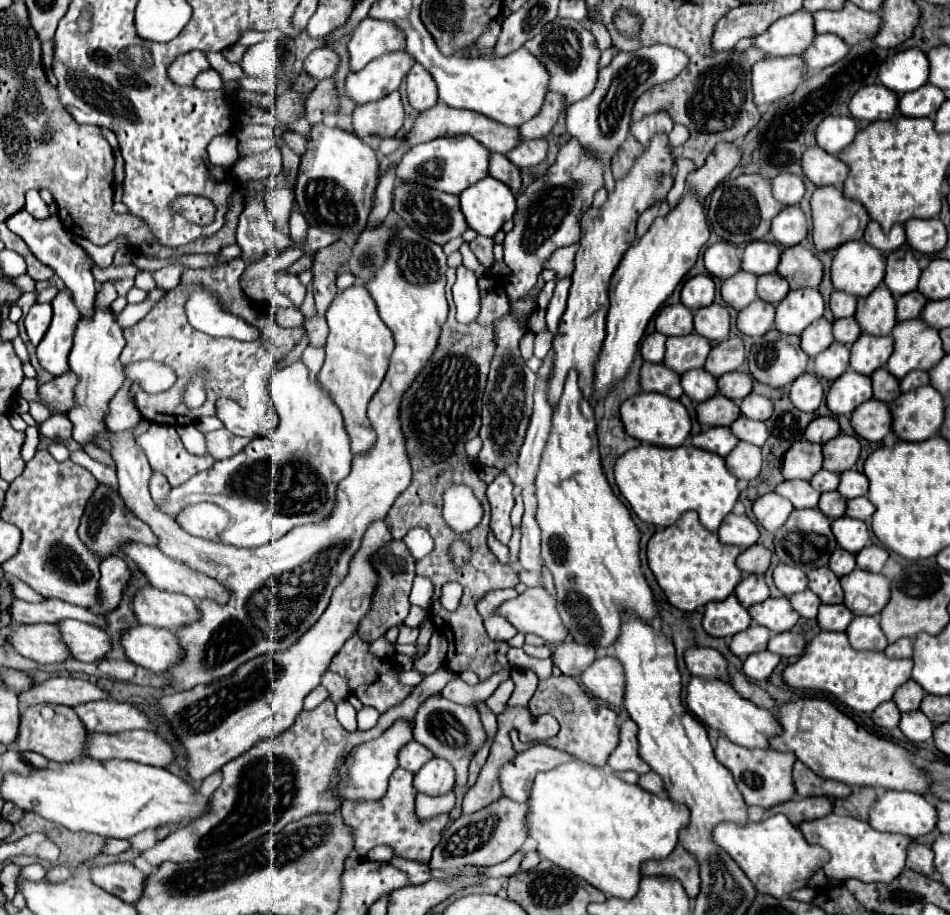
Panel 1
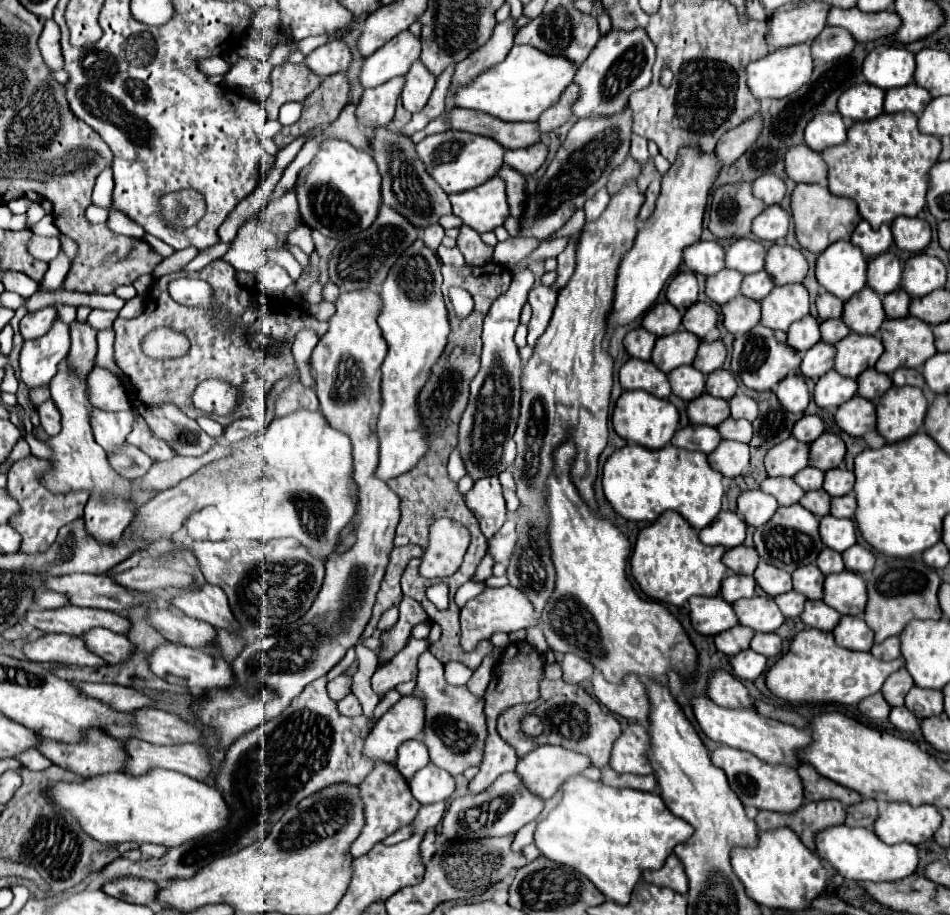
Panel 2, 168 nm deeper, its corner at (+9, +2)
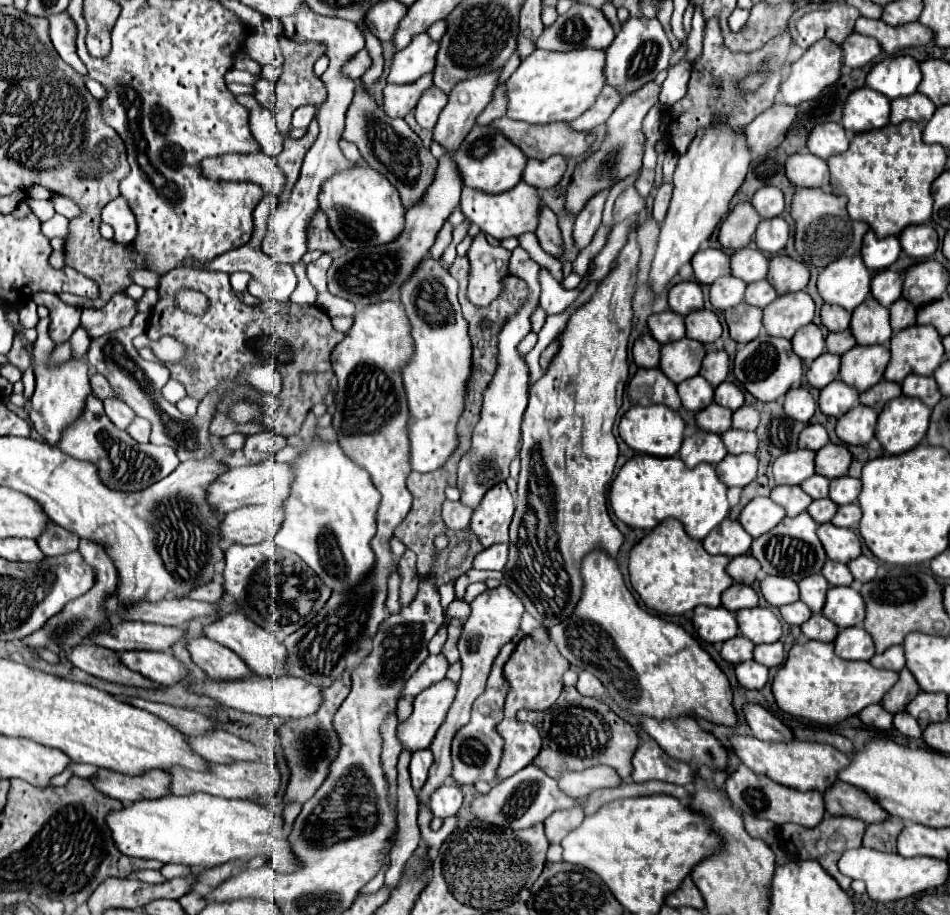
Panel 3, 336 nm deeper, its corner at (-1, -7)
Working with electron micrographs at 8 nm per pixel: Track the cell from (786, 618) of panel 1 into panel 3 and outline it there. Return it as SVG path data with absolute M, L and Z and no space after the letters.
M764 607L742 609L736 613L740 633L750 641L758 643L774 643L782 637L782 621Z

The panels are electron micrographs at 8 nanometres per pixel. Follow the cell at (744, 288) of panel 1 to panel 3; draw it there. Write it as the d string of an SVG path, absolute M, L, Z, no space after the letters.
M728 275L710 285L710 303L718 311L732 309L744 301L744 291L746 291L746 283L742 279Z

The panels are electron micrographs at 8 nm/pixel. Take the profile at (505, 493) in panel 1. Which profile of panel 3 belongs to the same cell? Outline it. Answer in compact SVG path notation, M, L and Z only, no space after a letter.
M506 483L494 485L476 507L470 527L484 547L508 541L508 527L514 517L514 499Z

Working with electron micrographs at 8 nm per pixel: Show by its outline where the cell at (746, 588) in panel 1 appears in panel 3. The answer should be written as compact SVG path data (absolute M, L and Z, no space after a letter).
M734 583L732 587L728 587L724 591L722 607L726 607L732 613L736 613L740 609L746 609L746 607L758 607L758 593L750 585Z

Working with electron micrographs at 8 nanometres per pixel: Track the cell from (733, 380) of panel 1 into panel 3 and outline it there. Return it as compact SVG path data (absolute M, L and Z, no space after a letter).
M724 381L716 387L716 397L714 397L716 403L720 403L722 407L730 407L732 411L736 411L738 407L744 405L744 393L740 391L738 385L730 383L730 381Z

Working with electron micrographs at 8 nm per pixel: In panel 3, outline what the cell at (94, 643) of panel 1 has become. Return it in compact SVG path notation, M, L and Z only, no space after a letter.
M124 651L120 661L158 685L174 685L186 675L184 665L170 651Z

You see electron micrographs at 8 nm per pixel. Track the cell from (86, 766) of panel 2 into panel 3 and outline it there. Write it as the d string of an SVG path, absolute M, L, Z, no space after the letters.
M98 769L96 775L90 777L90 783L104 791L104 795L118 801L140 801L140 799L158 799L168 795L168 773L154 769L144 771L142 775L124 775L110 769Z

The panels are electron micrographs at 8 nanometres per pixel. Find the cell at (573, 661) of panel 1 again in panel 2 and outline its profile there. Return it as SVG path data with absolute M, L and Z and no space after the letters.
M564 654L560 658L560 664L564 668L564 680L568 684L582 684L594 674L594 666L576 654Z

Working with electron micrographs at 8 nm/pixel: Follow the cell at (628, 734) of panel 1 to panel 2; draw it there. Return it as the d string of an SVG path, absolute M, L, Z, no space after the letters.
M632 722L622 732L622 736L614 742L610 766L616 772L652 774L648 750L650 750L650 736L648 736L646 726Z

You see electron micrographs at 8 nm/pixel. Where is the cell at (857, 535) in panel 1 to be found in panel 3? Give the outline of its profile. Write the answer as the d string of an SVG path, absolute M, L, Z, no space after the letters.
M832 523L818 527L818 537L832 561L848 563L860 555L860 539L852 529L842 529Z

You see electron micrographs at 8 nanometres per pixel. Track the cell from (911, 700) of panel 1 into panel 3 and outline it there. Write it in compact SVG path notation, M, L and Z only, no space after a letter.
M904 669L900 671L900 679L896 683L896 687L892 687L892 691L888 695L884 695L882 699L882 707L890 713L898 713L898 711L904 711L906 705L920 693L920 687L918 687L918 681L914 679L914 675Z

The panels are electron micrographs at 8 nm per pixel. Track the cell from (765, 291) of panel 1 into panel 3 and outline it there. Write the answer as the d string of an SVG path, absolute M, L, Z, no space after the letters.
M756 281L756 283L750 283L750 285L748 285L744 301L748 301L748 303L754 305L754 307L764 309L764 307L770 305L776 297L778 297L778 295L776 295L774 287L772 287L768 281Z

